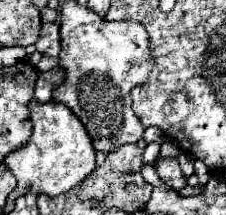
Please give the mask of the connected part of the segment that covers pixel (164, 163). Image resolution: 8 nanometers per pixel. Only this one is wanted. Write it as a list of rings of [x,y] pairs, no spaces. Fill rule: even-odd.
[[[159,158],[155,162],[155,170],[161,176],[161,180],[165,184],[169,184],[173,190],[181,190],[187,184],[187,180],[179,168],[177,158]]]

